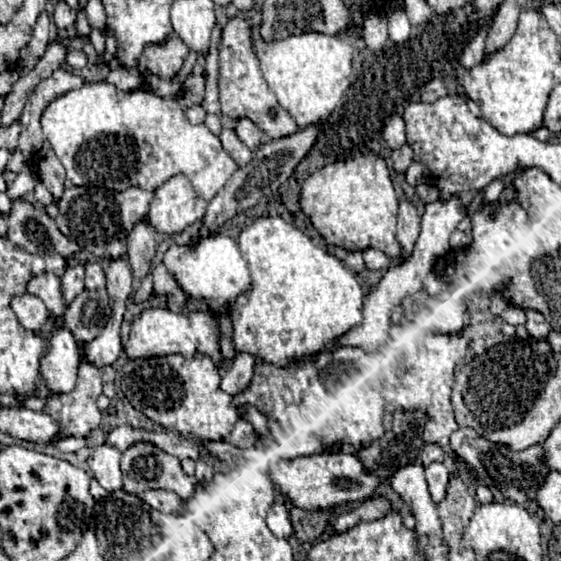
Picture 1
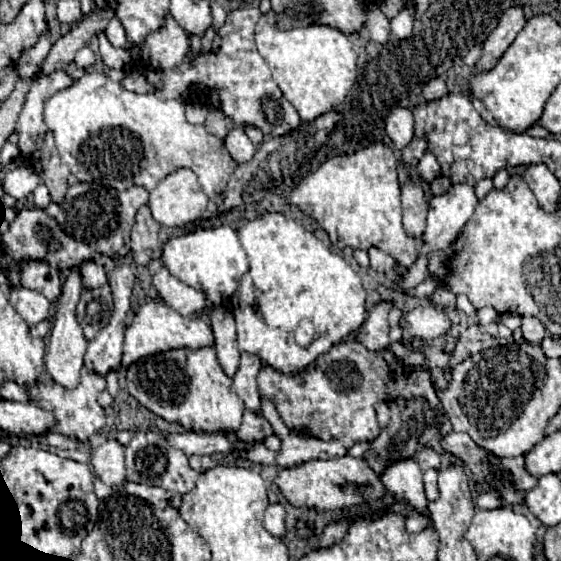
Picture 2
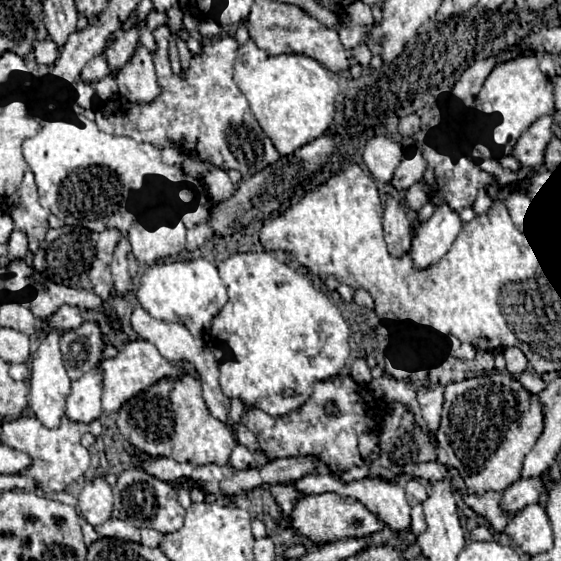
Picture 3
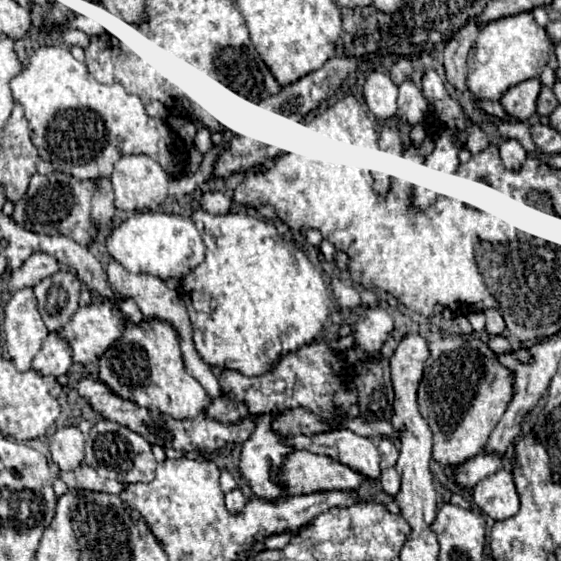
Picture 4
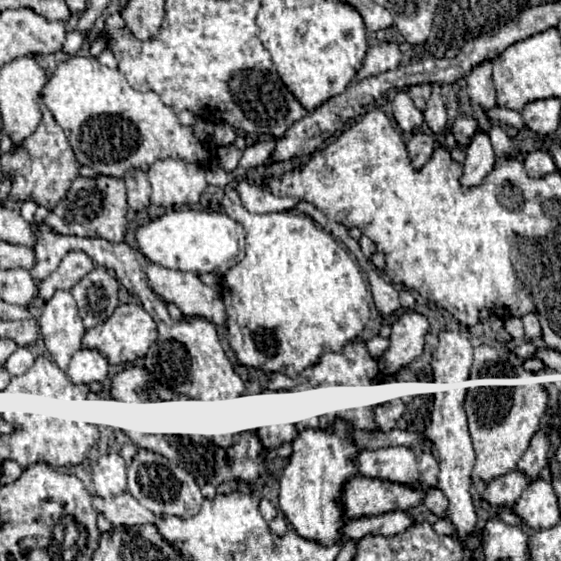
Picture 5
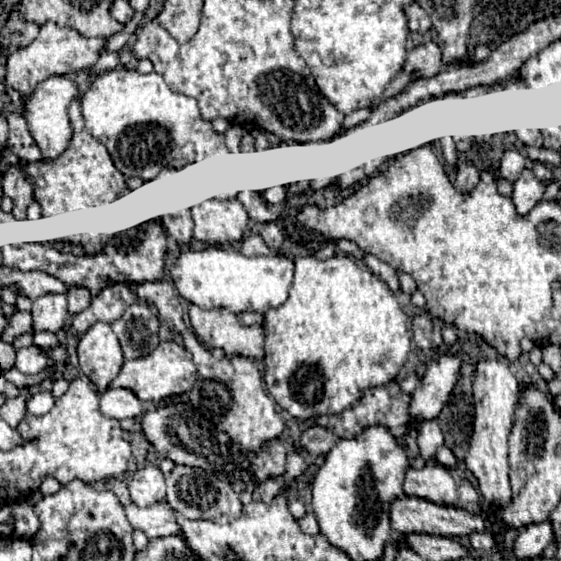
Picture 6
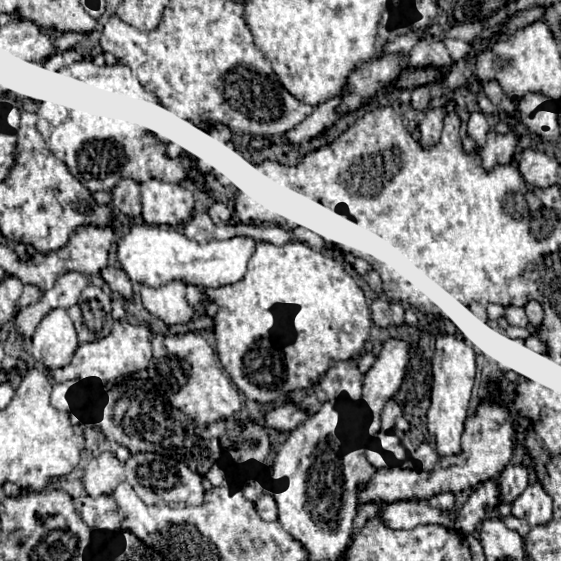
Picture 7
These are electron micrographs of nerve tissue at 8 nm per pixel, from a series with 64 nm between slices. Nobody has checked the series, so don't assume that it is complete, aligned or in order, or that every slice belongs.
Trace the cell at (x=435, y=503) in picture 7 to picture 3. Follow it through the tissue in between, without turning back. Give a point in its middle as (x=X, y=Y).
(x=418, y=527)

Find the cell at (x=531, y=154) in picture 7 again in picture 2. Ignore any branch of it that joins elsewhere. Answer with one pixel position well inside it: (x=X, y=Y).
(x=545, y=185)

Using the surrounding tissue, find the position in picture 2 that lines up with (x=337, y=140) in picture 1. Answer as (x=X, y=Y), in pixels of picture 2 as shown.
(x=341, y=137)

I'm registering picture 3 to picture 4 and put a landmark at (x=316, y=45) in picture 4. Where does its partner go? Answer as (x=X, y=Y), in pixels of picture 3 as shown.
(x=316, y=112)

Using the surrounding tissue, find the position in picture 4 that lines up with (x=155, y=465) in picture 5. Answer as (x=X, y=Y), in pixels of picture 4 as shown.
(x=112, y=437)

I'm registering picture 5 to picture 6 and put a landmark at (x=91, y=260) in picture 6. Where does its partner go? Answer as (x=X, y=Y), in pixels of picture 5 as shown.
(x=49, y=227)

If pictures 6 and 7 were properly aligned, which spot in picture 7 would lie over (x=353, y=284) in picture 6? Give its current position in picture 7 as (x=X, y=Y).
(x=307, y=265)

